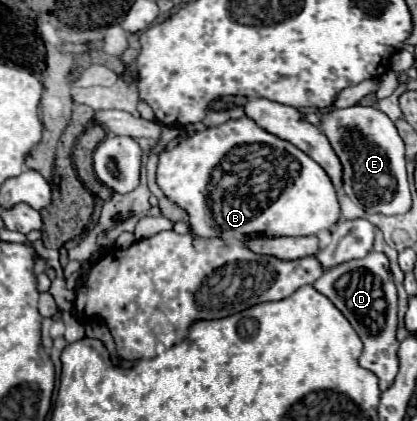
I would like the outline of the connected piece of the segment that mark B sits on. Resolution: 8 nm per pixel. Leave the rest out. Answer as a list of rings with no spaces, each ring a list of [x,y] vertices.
[[[246,115],[194,131],[174,149],[162,151],[158,155],[156,183],[174,205],[186,211],[186,223],[196,245],[212,237],[224,239],[226,243],[246,241],[254,235],[306,237],[334,227],[340,219],[338,197],[326,171],[296,145],[268,133]]]

